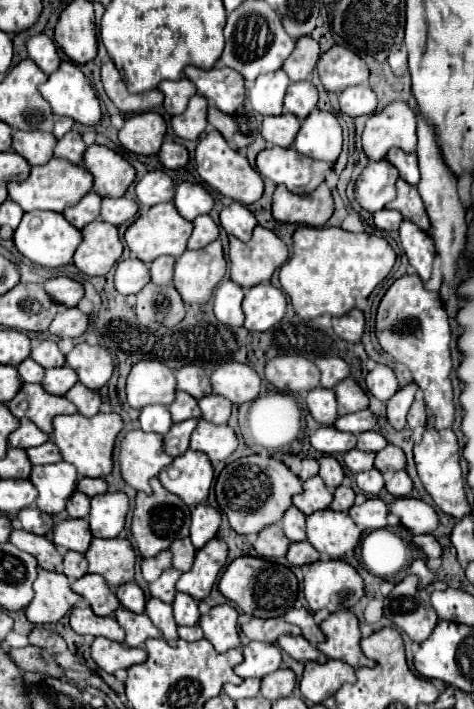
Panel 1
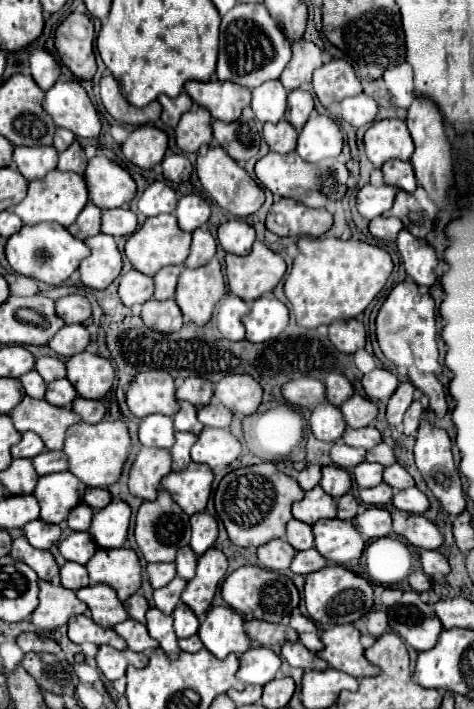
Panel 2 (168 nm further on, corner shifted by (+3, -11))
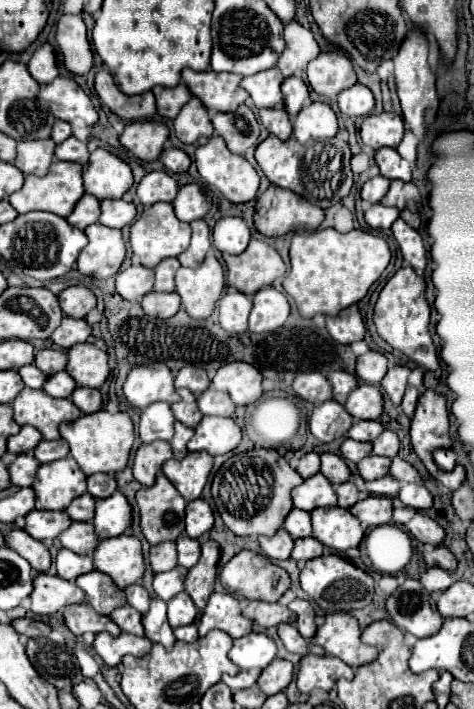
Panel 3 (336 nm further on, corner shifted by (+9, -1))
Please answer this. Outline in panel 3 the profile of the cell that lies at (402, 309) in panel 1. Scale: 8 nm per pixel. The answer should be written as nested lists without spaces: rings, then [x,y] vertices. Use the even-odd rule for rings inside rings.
[[[400,268],[382,288],[378,302],[374,306],[374,324],[382,340],[386,340],[392,348],[406,354],[416,366],[424,368],[426,372],[434,372],[440,376],[440,362],[436,356],[436,348],[432,344],[432,338],[428,334],[430,324],[430,306],[424,296],[426,284],[424,278],[418,276],[412,268]]]

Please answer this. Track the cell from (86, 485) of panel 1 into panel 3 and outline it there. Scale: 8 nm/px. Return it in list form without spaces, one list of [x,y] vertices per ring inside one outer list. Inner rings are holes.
[[[94,474],[94,476],[88,476],[86,484],[88,484],[88,494],[92,494],[94,498],[112,496],[114,490],[116,490],[116,480],[110,474]]]

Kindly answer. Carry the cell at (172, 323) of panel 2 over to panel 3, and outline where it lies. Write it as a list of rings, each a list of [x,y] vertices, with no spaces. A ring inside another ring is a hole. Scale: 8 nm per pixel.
[[[148,292],[142,298],[142,308],[152,318],[170,318],[178,312],[180,298],[176,292],[164,294],[164,292]]]

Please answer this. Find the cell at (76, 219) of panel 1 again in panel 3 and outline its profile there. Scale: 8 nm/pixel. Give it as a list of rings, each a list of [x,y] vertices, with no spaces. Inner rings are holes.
[[[84,194],[84,196],[78,200],[74,212],[72,212],[66,220],[68,220],[74,228],[84,230],[86,226],[98,222],[98,216],[100,216],[100,200],[94,198],[94,196],[90,196],[90,194]]]

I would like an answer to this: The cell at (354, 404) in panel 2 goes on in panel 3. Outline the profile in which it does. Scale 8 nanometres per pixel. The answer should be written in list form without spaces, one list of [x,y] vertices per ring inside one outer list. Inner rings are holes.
[[[360,384],[356,390],[350,392],[344,408],[358,420],[378,420],[382,414],[382,394],[374,386]]]

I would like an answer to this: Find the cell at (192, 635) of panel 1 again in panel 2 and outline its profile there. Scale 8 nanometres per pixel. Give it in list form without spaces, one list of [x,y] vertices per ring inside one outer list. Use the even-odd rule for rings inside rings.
[[[194,634],[192,638],[184,638],[184,640],[180,640],[178,642],[180,644],[180,648],[184,650],[184,652],[198,652],[198,650],[202,650],[202,640],[198,638],[198,634]]]

